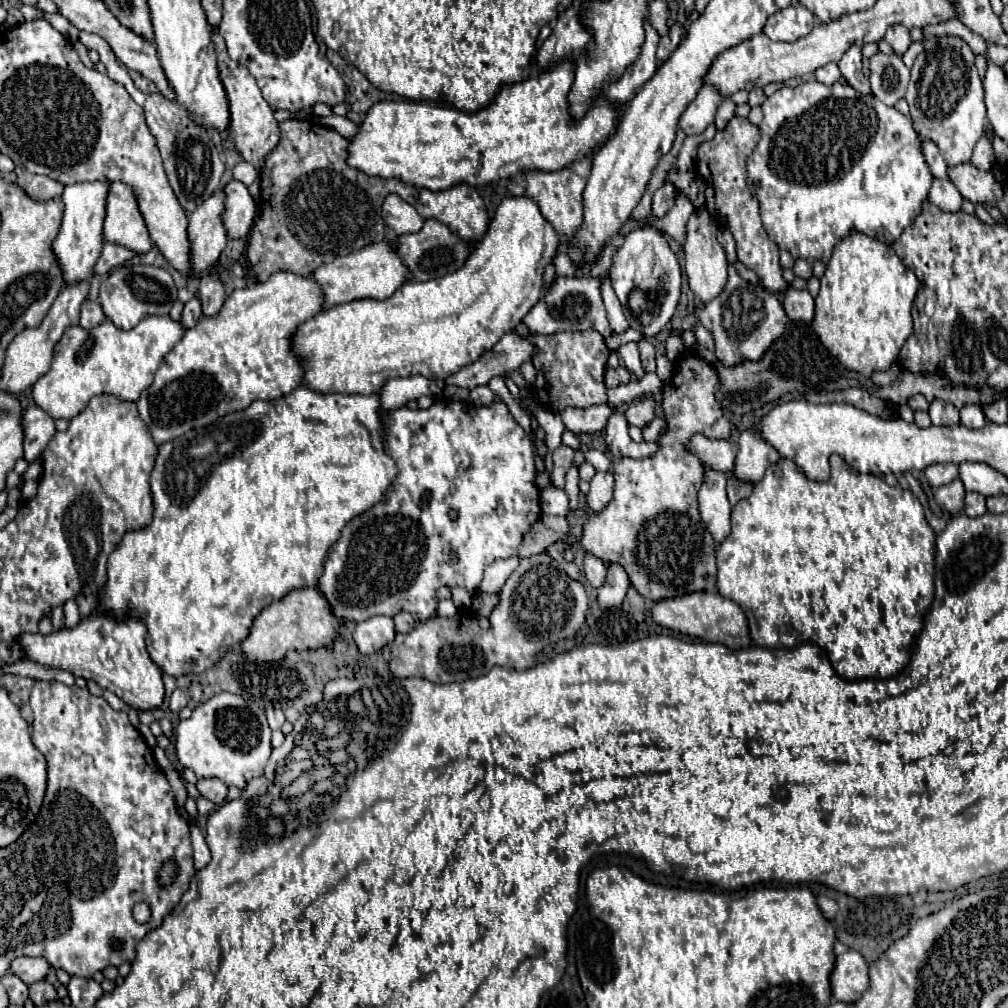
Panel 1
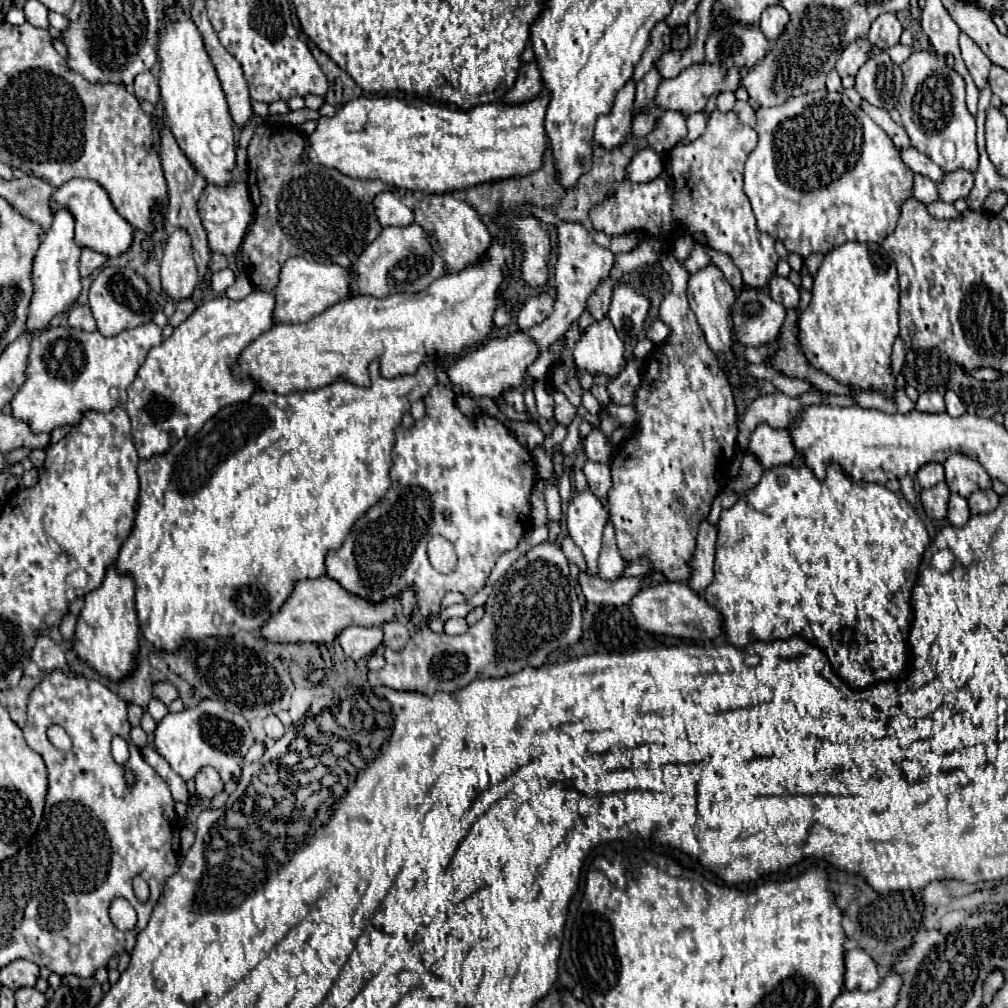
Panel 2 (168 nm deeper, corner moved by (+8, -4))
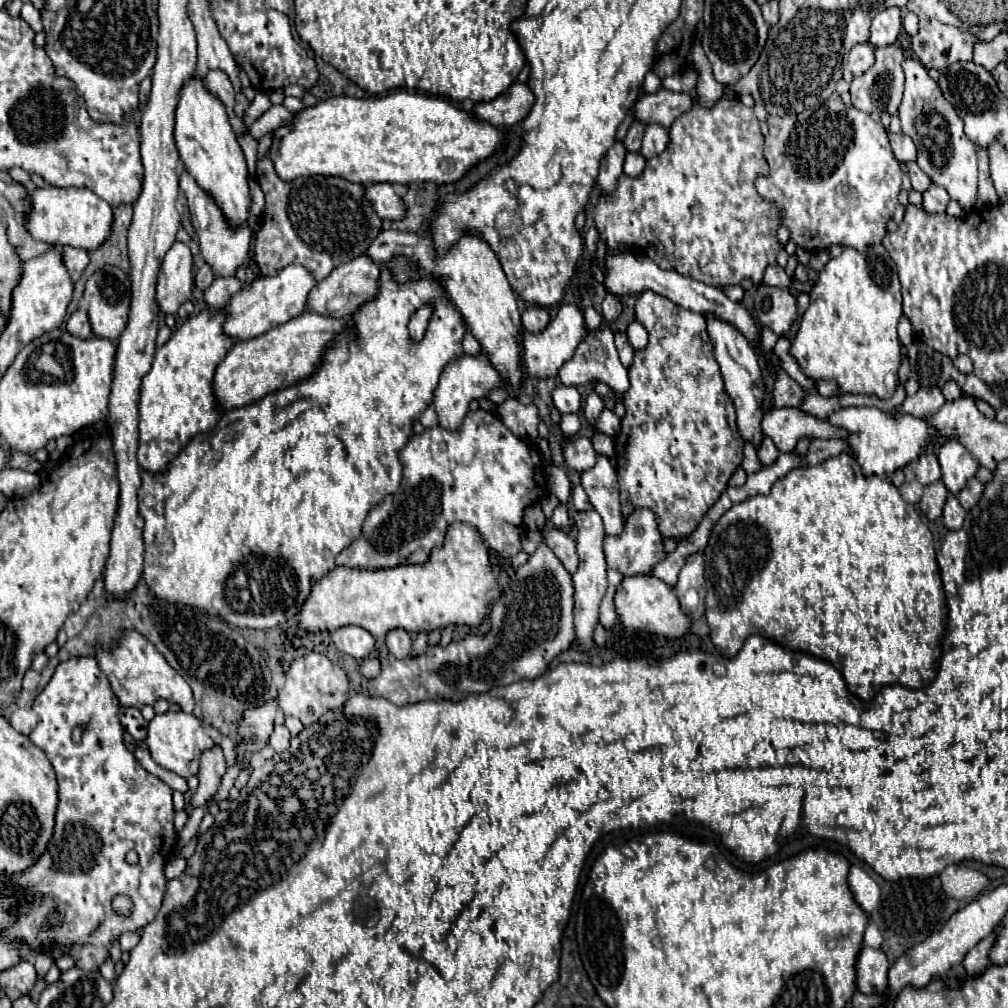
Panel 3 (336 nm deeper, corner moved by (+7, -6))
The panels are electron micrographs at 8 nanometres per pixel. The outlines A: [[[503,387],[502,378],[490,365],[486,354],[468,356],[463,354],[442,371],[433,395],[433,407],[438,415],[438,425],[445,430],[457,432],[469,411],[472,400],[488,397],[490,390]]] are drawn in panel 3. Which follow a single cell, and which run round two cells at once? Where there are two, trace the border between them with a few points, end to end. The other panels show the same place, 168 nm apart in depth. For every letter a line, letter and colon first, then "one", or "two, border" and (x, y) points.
A: one

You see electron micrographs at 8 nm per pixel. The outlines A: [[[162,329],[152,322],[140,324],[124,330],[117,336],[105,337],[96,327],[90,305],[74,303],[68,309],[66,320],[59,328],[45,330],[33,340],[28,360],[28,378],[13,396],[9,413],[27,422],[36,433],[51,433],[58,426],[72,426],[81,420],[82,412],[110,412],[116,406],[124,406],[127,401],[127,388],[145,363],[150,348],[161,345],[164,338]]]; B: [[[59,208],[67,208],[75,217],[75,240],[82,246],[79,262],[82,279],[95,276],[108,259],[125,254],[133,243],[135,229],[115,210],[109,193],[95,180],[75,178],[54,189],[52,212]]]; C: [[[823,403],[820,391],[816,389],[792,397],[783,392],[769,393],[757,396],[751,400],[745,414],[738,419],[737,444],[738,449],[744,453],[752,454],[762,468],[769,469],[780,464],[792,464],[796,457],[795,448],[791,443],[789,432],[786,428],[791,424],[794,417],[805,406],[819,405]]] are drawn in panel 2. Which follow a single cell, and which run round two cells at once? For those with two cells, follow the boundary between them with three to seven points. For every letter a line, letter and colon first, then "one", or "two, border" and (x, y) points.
A: two, border (66, 318), (72, 327), (87, 331), (96, 330)
B: two, border (82, 247), (90, 247), (103, 253), (108, 258)
C: two, border (785, 429), (774, 429), (761, 423), (750, 434), (746, 452)

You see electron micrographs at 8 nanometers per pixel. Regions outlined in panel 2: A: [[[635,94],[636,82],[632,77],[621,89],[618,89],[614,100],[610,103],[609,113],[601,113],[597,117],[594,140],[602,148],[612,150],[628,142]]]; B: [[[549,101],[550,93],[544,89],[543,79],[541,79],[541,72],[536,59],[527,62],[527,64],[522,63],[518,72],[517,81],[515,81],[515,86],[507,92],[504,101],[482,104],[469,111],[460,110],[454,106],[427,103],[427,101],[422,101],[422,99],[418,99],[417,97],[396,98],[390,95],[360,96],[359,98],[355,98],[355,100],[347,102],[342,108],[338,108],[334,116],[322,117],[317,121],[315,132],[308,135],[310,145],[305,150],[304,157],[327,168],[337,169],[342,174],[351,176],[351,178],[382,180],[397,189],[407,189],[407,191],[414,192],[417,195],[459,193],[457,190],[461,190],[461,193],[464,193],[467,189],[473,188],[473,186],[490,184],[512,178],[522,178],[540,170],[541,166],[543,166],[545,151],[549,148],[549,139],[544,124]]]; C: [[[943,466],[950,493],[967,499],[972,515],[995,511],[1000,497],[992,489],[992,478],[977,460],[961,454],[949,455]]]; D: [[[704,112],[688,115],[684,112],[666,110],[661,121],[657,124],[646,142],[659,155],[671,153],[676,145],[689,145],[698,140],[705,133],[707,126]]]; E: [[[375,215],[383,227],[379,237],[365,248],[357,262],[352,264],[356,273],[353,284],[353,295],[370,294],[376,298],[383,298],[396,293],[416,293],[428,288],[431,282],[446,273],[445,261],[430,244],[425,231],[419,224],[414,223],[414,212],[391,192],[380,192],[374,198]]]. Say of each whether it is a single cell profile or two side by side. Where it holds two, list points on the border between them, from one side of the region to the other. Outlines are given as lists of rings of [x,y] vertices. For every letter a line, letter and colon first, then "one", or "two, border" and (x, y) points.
A: one
B: two, border (544, 90), (527, 101), (511, 102), (505, 100)
C: two, border (991, 489), (977, 489), (965, 498)
D: two, border (688, 115), (687, 132), (676, 144)
E: two, border (414, 223), (403, 226), (389, 225), (383, 227)

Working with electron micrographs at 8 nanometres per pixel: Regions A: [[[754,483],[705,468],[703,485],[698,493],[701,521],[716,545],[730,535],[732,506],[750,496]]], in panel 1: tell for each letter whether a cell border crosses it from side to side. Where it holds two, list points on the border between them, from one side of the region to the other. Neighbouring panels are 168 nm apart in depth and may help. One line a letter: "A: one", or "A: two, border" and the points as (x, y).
A: two, border (729, 476), (726, 479), (725, 491), (726, 497), (732, 505)

